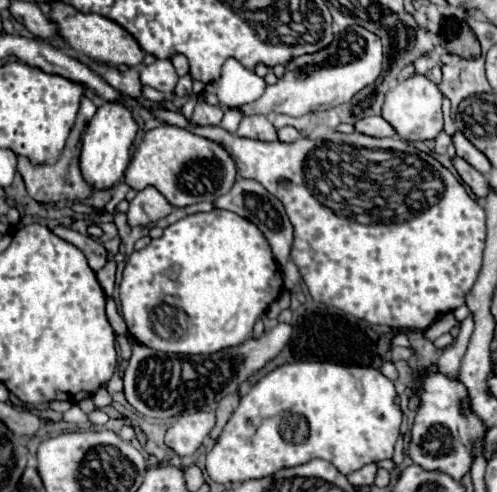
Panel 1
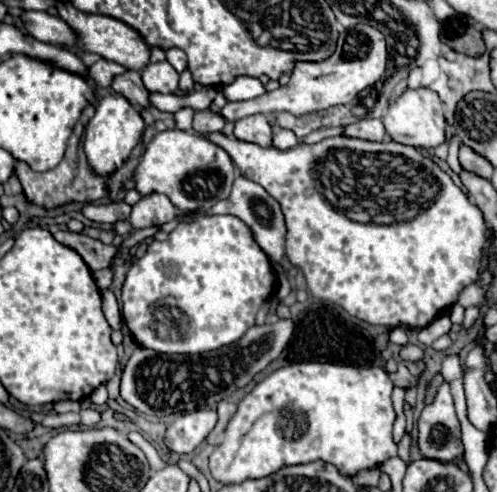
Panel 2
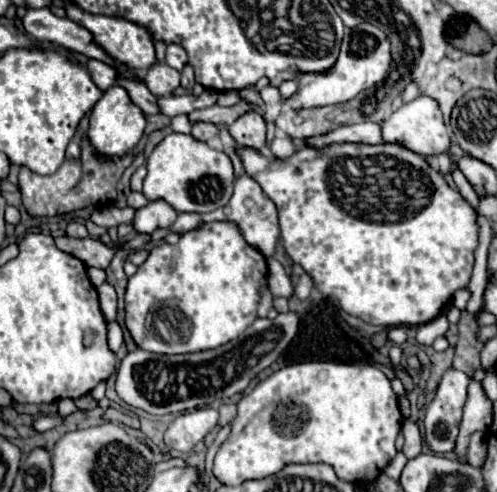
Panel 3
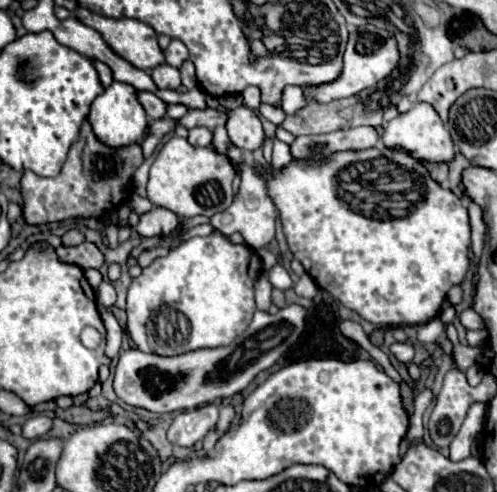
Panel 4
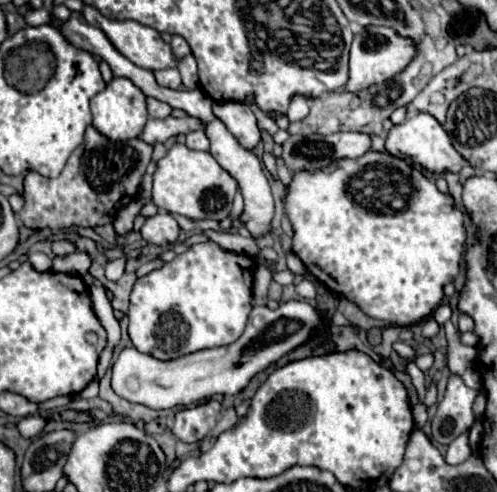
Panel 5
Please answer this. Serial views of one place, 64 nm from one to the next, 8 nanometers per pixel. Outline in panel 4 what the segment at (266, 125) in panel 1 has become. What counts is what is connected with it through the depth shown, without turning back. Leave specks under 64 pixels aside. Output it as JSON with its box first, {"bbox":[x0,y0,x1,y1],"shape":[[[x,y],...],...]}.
{"bbox":[224,106,264,152],"shape":[[[238,106],[234,110],[224,110],[224,112],[228,112],[226,130],[234,146],[238,146],[240,150],[248,150],[248,152],[262,146],[264,132],[262,132],[260,118],[254,110],[246,106]]]}

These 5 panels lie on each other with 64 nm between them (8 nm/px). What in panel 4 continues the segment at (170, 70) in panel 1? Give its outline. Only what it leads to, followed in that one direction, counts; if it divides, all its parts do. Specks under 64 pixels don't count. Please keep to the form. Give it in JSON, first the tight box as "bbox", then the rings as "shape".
{"bbox":[150,64,180,90],"shape":[[[162,64],[162,66],[156,66],[156,68],[152,68],[150,70],[150,76],[154,78],[154,82],[156,82],[156,86],[158,88],[172,88],[172,90],[176,90],[176,88],[180,88],[180,72],[178,72],[178,68],[172,68],[172,66],[168,66],[168,64]]]}

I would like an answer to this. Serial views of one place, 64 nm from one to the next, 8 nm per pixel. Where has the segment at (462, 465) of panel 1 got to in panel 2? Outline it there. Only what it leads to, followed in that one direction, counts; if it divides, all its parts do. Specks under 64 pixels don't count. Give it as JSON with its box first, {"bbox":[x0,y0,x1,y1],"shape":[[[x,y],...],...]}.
{"bbox":[418,382,462,462],"shape":[[[442,382],[438,396],[426,404],[418,420],[418,448],[424,458],[452,462],[462,454],[460,442],[460,422],[452,400],[452,390],[448,382]]]}

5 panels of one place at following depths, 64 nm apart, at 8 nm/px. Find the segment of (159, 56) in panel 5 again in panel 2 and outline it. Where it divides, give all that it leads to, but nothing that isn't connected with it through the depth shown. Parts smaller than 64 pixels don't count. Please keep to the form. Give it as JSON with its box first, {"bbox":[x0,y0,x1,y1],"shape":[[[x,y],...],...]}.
{"bbox":[56,2,150,70],"shape":[[[58,2],[56,8],[60,12],[60,18],[66,20],[74,28],[74,32],[78,34],[78,48],[80,50],[100,54],[106,60],[112,60],[112,62],[126,66],[128,70],[142,70],[150,62],[150,46],[144,42],[144,38],[134,28],[130,28],[122,20],[116,20],[112,16],[102,16],[102,14],[80,12],[70,2]]]}

